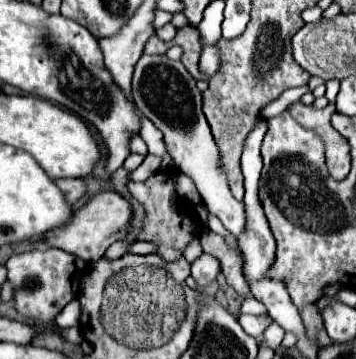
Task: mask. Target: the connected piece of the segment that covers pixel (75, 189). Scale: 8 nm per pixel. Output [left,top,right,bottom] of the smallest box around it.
[55,179,87,205]

